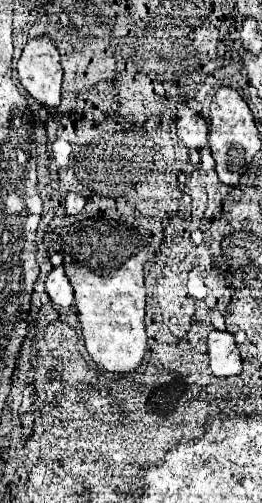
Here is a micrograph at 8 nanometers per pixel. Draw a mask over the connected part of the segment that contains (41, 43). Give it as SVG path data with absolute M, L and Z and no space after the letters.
M36 36L28 40L18 60L18 76L36 102L50 108L60 104L62 66L60 52L52 38Z

